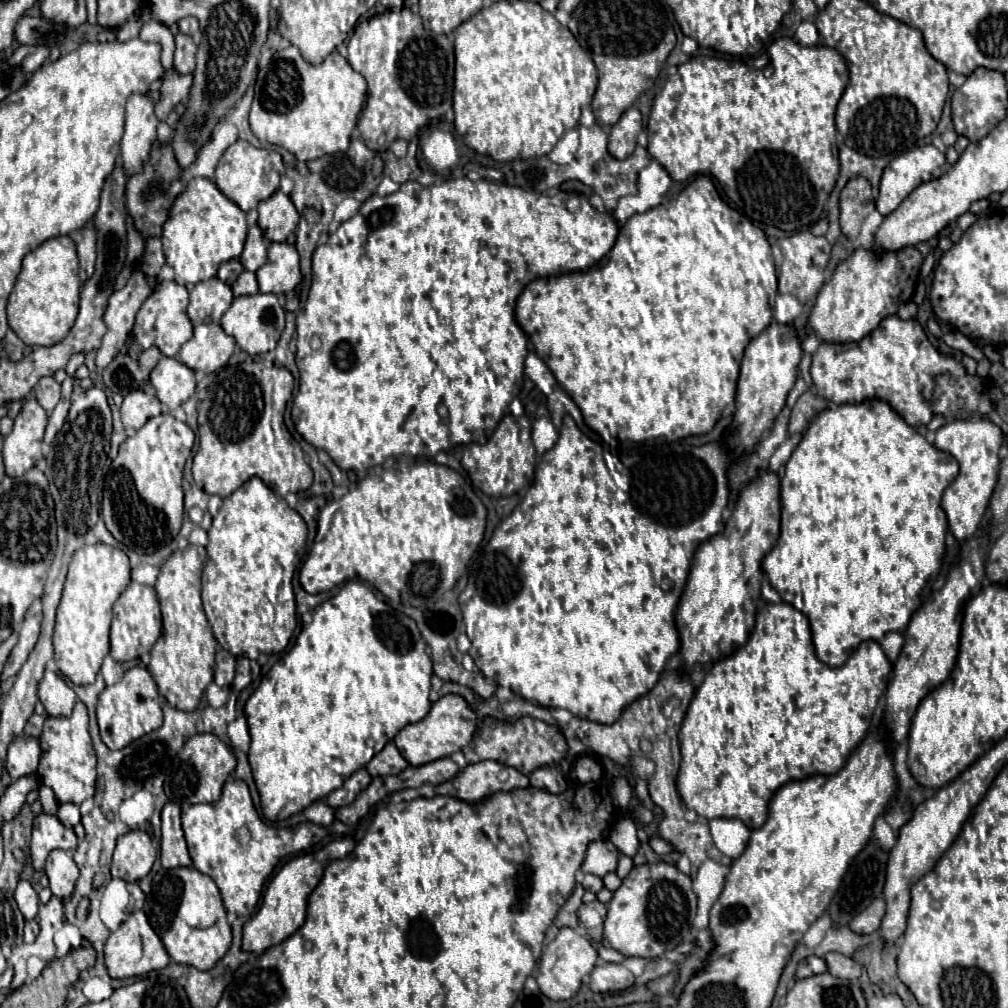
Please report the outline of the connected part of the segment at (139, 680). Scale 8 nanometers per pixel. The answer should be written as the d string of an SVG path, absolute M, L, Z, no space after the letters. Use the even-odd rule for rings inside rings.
M142 666L130 668L120 682L106 686L98 696L98 726L102 742L110 750L120 750L130 742L142 738L146 732L156 730L162 724L162 708L158 702L158 690L150 672Z

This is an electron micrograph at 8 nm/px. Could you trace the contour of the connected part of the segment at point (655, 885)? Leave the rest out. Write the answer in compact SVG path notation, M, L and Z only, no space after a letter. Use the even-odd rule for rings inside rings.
M656 862L634 866L622 880L622 886L608 902L608 916L604 920L604 940L608 946L626 956L654 958L676 948L686 934L690 934L696 916L696 894L690 876L682 874L674 864Z

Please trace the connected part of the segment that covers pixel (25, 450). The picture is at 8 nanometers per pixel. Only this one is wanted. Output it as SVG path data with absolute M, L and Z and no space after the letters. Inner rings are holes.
M30 394L14 420L12 432L4 438L4 464L8 476L24 476L42 460L42 438L46 428L46 412Z

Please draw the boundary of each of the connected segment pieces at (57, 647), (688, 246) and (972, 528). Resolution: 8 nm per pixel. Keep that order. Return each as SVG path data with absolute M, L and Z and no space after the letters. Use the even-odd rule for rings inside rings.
M94 544L74 552L54 626L54 662L58 670L72 680L72 684L86 686L96 680L102 660L110 652L112 606L128 584L130 564L122 550L106 544Z
M700 174L677 197L673 197L656 208L650 208L642 214L634 214L622 226L612 250L592 268L588 268L584 272L568 272L568 274L560 274L560 276L536 278L524 288L524 292L518 297L515 306L516 321L530 336L536 354L546 362L546 366L554 372L560 386L578 404L578 408L582 410L584 422L600 436L606 446L609 446L611 450L616 449L616 454L628 454L633 443L636 446L636 443L647 442L646 440L649 439L661 438L666 441L677 441L678 438L684 438L684 436L706 434L712 430L712 426L720 418L722 410L734 402L736 380L738 380L738 370L740 370L740 360L742 360L744 348L748 346L748 342L754 336L762 334L768 328L770 320L774 321L776 296L780 294L777 290L776 295L776 276L778 281L780 266L784 260L784 254L782 254L780 246L776 244L780 238L771 245L768 244L770 238L764 233L759 225L734 208L730 208L720 198L710 176ZM626 446L628 446L628 453L619 452L621 447L625 448Z
M982 418L982 420L954 420L954 422L948 422L936 430L934 446L942 452L952 454L960 464L960 472L958 472L956 480L944 490L940 506L948 516L950 532L958 540L968 540L978 532L982 518L986 514L988 502L994 494L994 486L998 480L998 464L1000 464L998 452L1002 446L1002 430L986 418Z

